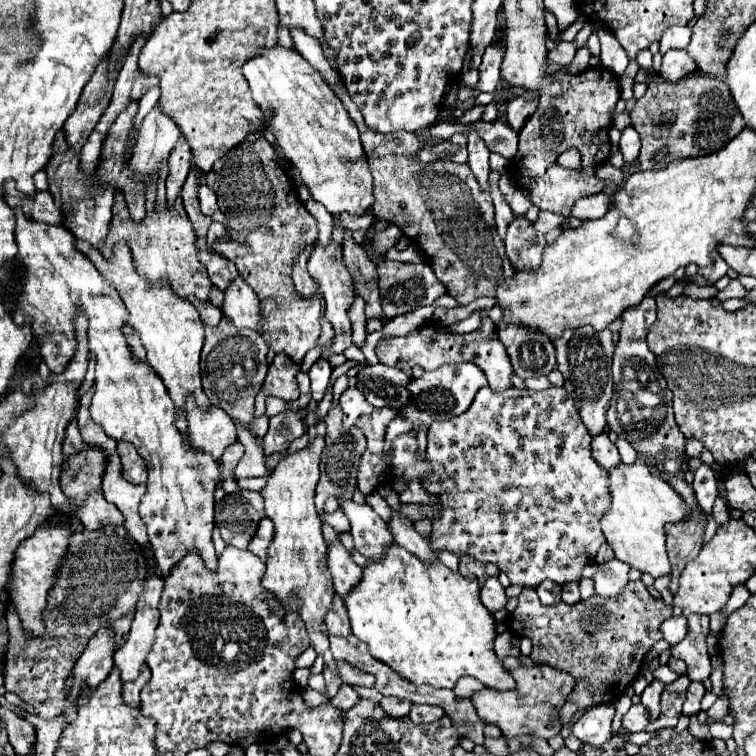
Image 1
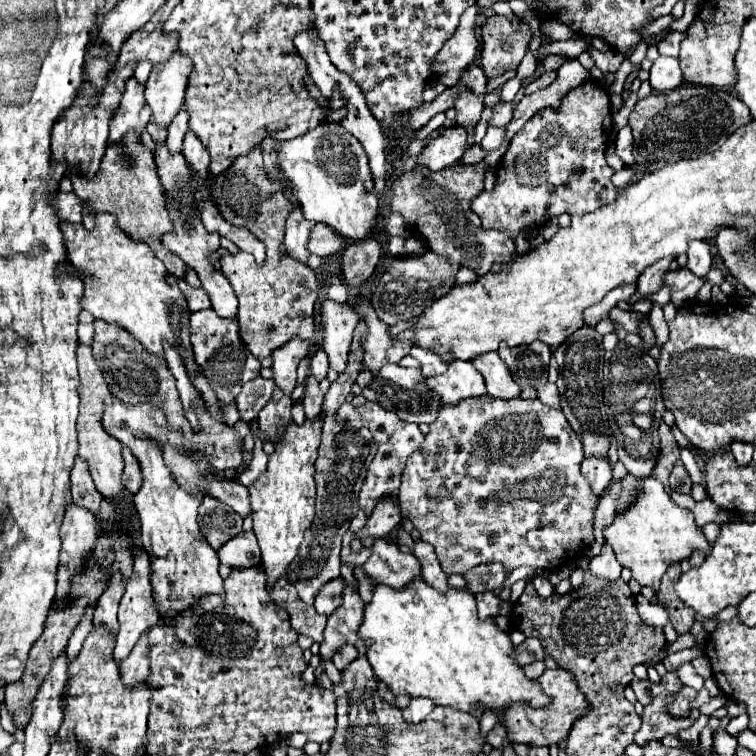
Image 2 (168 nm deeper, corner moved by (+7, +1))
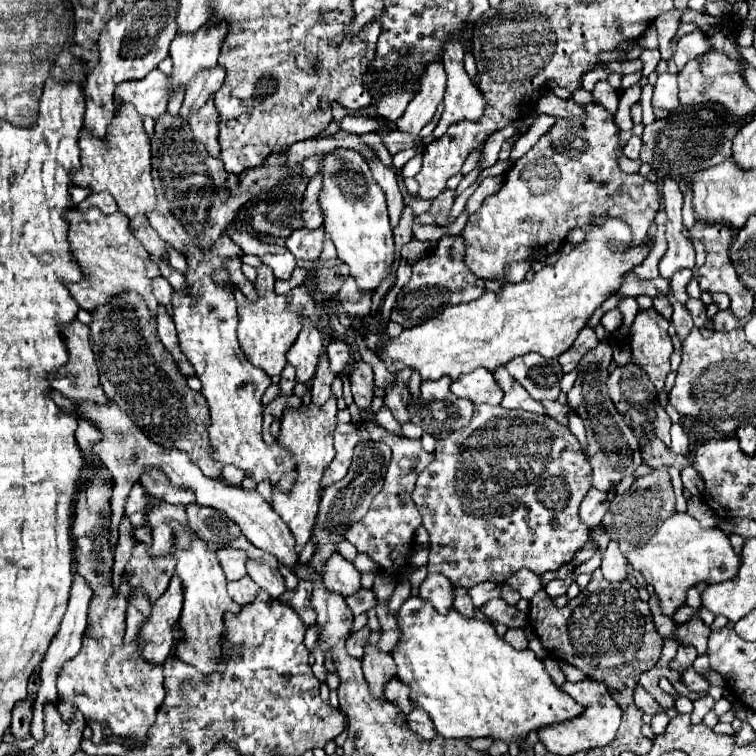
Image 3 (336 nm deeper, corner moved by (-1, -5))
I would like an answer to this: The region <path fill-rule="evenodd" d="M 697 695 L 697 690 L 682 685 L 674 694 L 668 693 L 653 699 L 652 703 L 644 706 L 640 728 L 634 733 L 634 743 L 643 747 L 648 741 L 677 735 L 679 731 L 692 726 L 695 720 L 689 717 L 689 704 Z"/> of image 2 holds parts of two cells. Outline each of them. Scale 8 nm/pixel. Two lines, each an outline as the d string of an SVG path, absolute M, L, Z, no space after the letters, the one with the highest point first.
M682 685L678 692L673 694L672 701L668 703L668 713L669 716L675 718L685 718L689 717L689 704L694 701L695 697L698 695L698 691L691 688L691 686Z
M673 694L660 695L652 703L644 706L641 725L634 733L634 743L645 746L648 741L661 740L667 735L677 735L679 731L693 725L695 720L690 717L675 718L669 716L667 707Z

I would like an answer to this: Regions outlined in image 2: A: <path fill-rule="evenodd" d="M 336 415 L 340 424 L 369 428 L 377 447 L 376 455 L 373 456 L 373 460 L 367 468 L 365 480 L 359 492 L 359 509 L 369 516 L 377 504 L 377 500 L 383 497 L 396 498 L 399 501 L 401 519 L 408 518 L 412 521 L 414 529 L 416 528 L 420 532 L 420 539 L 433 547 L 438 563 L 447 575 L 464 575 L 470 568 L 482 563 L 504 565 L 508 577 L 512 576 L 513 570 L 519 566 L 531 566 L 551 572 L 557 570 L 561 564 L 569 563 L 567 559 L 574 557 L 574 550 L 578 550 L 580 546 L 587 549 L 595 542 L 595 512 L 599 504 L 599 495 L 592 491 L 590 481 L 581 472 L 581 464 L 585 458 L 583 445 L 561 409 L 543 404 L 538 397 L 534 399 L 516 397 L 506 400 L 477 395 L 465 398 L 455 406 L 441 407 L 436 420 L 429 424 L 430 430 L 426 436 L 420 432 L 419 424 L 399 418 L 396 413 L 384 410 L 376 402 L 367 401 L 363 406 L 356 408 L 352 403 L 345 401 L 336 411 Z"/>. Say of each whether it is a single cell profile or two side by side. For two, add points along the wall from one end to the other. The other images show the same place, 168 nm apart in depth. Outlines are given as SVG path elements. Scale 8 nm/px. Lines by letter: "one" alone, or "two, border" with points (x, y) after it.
A: two, border (424, 435), (419, 447), (407, 458), (404, 464), (396, 497)

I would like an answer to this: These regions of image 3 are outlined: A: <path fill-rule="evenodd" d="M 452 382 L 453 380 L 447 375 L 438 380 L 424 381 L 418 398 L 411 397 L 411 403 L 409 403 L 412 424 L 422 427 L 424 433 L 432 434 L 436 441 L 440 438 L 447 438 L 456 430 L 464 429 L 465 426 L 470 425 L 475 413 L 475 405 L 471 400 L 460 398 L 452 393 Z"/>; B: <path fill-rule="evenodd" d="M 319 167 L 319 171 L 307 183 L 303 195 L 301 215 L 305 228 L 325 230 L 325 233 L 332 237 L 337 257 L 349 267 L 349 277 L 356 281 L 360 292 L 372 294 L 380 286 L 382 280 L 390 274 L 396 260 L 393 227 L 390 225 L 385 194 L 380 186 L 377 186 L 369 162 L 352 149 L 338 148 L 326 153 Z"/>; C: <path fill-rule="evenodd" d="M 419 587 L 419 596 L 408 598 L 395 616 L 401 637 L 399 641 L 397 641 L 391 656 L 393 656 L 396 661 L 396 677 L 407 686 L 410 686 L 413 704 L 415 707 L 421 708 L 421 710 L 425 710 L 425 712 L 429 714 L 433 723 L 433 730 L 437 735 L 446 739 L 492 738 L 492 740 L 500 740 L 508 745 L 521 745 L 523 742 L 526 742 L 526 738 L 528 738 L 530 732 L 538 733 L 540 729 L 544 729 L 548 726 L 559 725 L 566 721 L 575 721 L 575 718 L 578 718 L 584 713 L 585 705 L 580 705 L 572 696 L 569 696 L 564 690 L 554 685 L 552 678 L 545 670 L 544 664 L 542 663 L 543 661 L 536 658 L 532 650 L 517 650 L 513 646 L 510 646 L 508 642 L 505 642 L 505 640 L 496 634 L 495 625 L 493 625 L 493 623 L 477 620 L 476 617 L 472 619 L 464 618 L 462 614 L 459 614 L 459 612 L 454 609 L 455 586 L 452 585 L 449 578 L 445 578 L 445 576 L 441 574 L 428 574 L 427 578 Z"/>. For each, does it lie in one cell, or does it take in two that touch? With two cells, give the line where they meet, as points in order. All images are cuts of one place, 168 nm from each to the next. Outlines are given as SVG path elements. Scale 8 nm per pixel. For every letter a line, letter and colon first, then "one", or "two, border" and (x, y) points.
A: one
B: two, border (319, 171), (322, 177), (322, 187), (319, 191), (318, 203), (323, 213), (322, 227)
C: two, border (418, 596), (427, 600), (442, 614), (447, 614), (453, 609)

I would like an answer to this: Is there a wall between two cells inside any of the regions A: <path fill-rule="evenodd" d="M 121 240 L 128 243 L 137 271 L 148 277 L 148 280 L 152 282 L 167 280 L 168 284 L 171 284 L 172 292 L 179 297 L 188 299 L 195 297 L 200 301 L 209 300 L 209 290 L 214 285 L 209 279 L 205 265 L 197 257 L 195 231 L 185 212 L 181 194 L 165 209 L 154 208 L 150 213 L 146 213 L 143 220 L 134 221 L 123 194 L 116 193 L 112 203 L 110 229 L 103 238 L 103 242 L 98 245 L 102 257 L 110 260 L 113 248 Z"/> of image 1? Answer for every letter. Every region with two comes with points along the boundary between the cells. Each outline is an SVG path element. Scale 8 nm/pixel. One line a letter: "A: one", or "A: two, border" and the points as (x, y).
A: one

